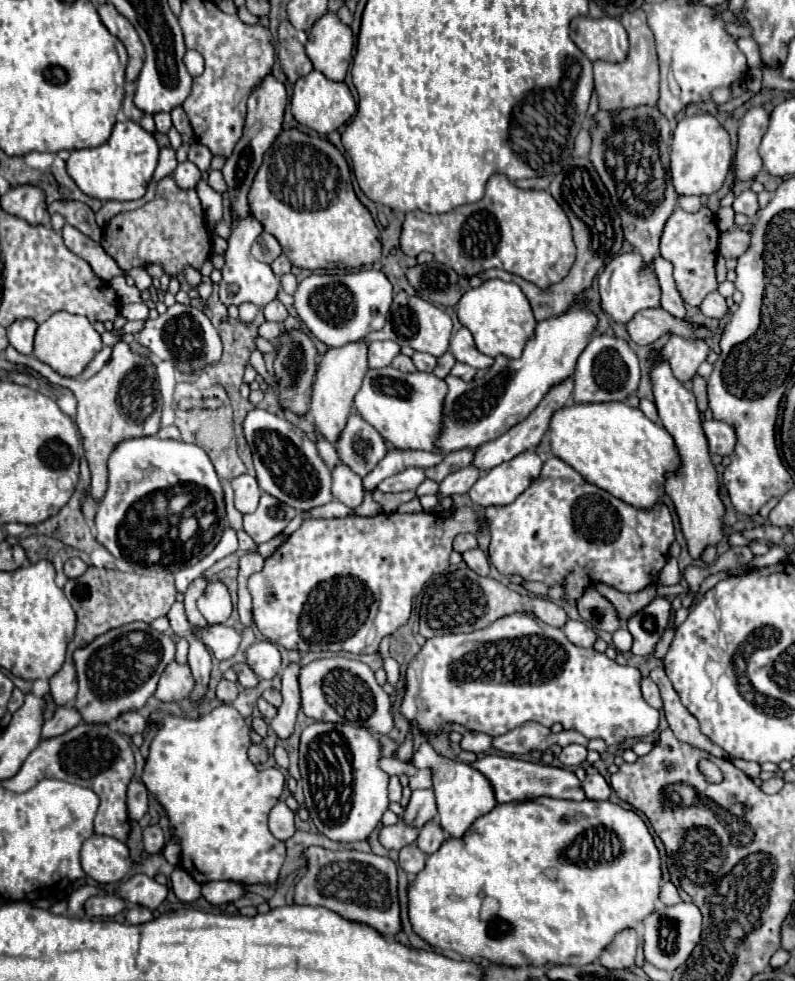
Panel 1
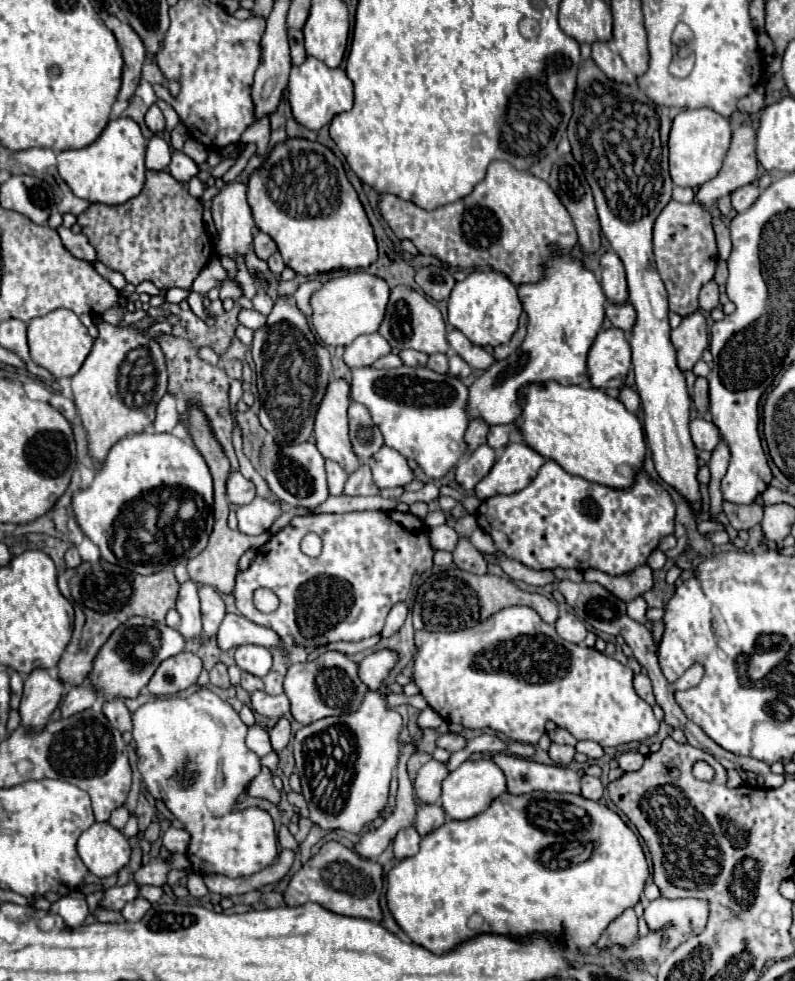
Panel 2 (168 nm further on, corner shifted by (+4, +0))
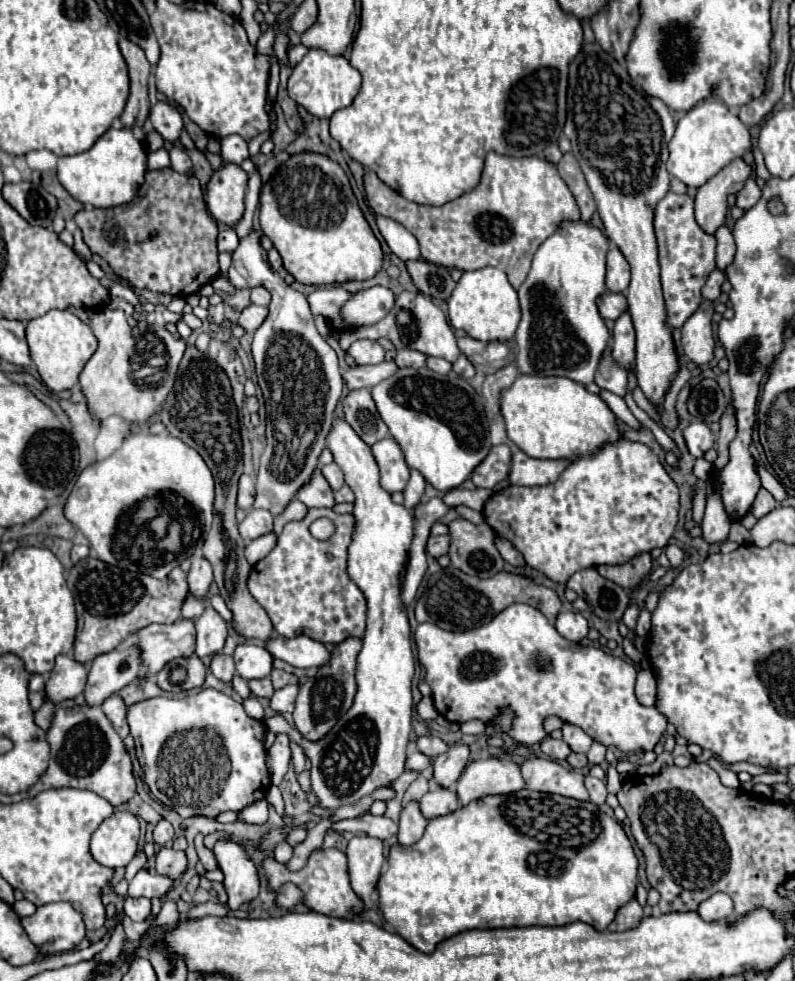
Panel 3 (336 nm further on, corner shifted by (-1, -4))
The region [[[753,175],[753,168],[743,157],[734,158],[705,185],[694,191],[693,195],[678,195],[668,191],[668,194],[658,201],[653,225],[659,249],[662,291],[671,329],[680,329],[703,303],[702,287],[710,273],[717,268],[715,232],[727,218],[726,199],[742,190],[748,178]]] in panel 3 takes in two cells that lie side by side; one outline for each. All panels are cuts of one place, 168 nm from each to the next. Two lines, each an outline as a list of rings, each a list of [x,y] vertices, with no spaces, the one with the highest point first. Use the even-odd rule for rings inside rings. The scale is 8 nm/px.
[[[743,157],[734,158],[714,177],[697,191],[694,191],[696,222],[706,232],[715,234],[724,224],[726,217],[726,199],[743,189],[754,170]]]
[[[668,191],[655,209],[654,230],[659,249],[659,265],[661,267],[661,284],[671,329],[681,325],[697,311],[703,303],[701,293],[707,277],[717,268],[716,237],[702,229],[696,222],[695,198],[692,193],[678,195]]]

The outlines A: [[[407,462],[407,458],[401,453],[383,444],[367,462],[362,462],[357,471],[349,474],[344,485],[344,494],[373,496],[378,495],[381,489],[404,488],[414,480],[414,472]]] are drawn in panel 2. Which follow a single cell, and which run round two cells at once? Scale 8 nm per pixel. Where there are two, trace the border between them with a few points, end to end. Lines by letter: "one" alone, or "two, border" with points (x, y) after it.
A: two, border (365, 463), (370, 468), (373, 484), (379, 490)

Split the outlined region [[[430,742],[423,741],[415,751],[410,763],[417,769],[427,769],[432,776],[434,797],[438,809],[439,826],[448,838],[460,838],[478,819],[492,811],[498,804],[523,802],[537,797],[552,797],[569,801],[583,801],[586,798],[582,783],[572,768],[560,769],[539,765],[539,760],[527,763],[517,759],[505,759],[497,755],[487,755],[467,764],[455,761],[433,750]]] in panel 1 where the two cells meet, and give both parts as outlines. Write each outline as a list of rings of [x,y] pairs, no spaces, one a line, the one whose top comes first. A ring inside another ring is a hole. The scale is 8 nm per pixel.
[[[423,741],[419,749],[415,751],[410,763],[417,769],[427,769],[432,776],[434,797],[438,809],[439,826],[448,838],[460,838],[465,835],[466,830],[478,819],[492,811],[496,807],[497,800],[489,780],[470,767],[467,762],[455,761],[433,750],[430,742]]]
[[[487,755],[487,757],[478,758],[477,761],[470,763],[479,773],[482,773],[493,788],[497,804],[509,802],[523,802],[537,799],[537,797],[552,797],[569,801],[583,801],[586,798],[582,789],[582,783],[576,777],[572,768],[560,769],[548,765],[539,765],[539,760],[533,763],[527,763],[527,758],[523,761],[517,759],[505,759],[497,755]]]

